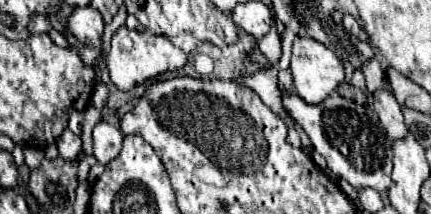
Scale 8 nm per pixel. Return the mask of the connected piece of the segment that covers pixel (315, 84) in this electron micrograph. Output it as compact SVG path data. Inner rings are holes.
M298 35L294 39L294 47L292 47L292 77L294 77L294 89L296 93L306 101L306 103L320 103L324 101L332 91L336 91L336 87L344 81L344 67L342 61L334 55L334 51L330 51L326 45L318 43L316 39L308 37L308 35Z

